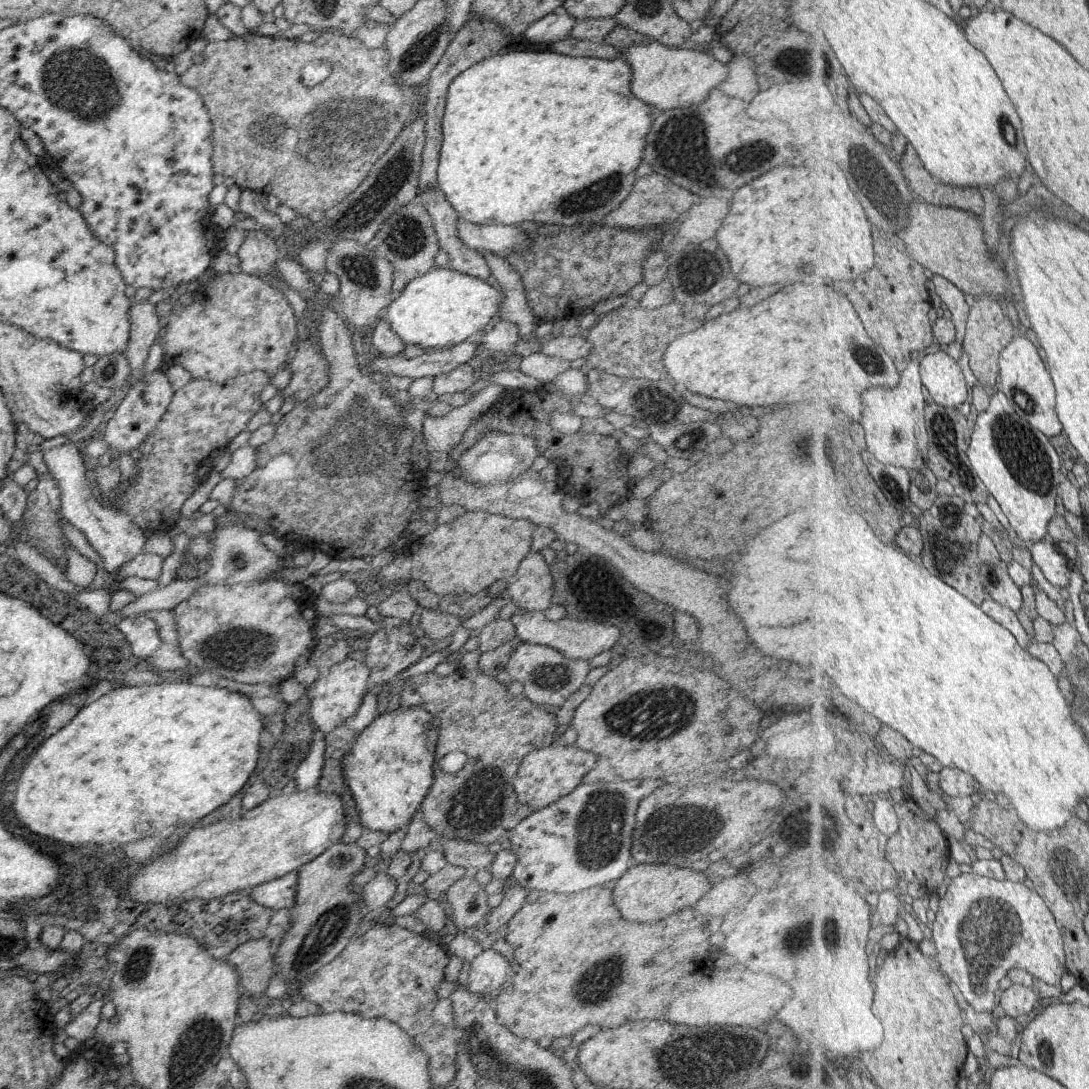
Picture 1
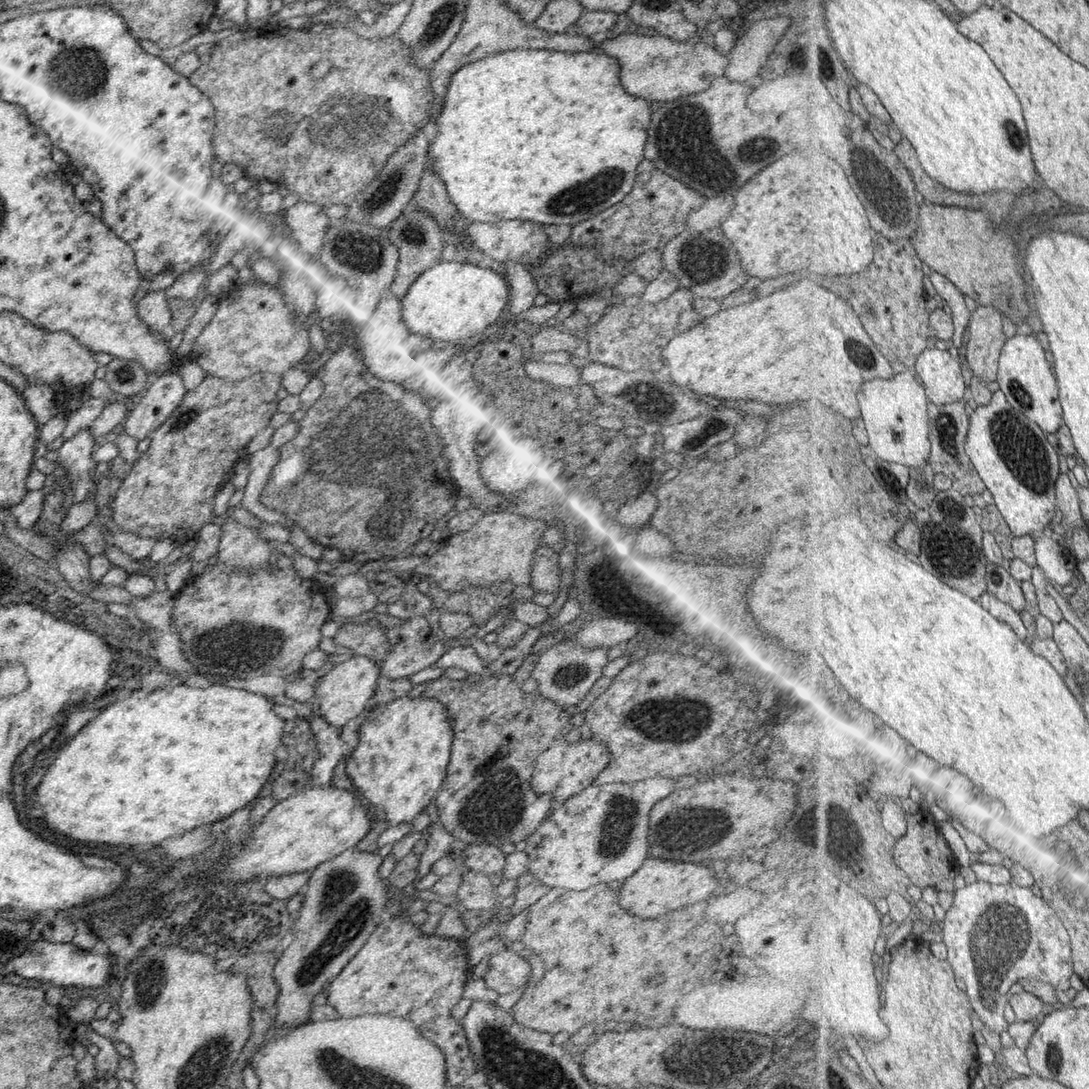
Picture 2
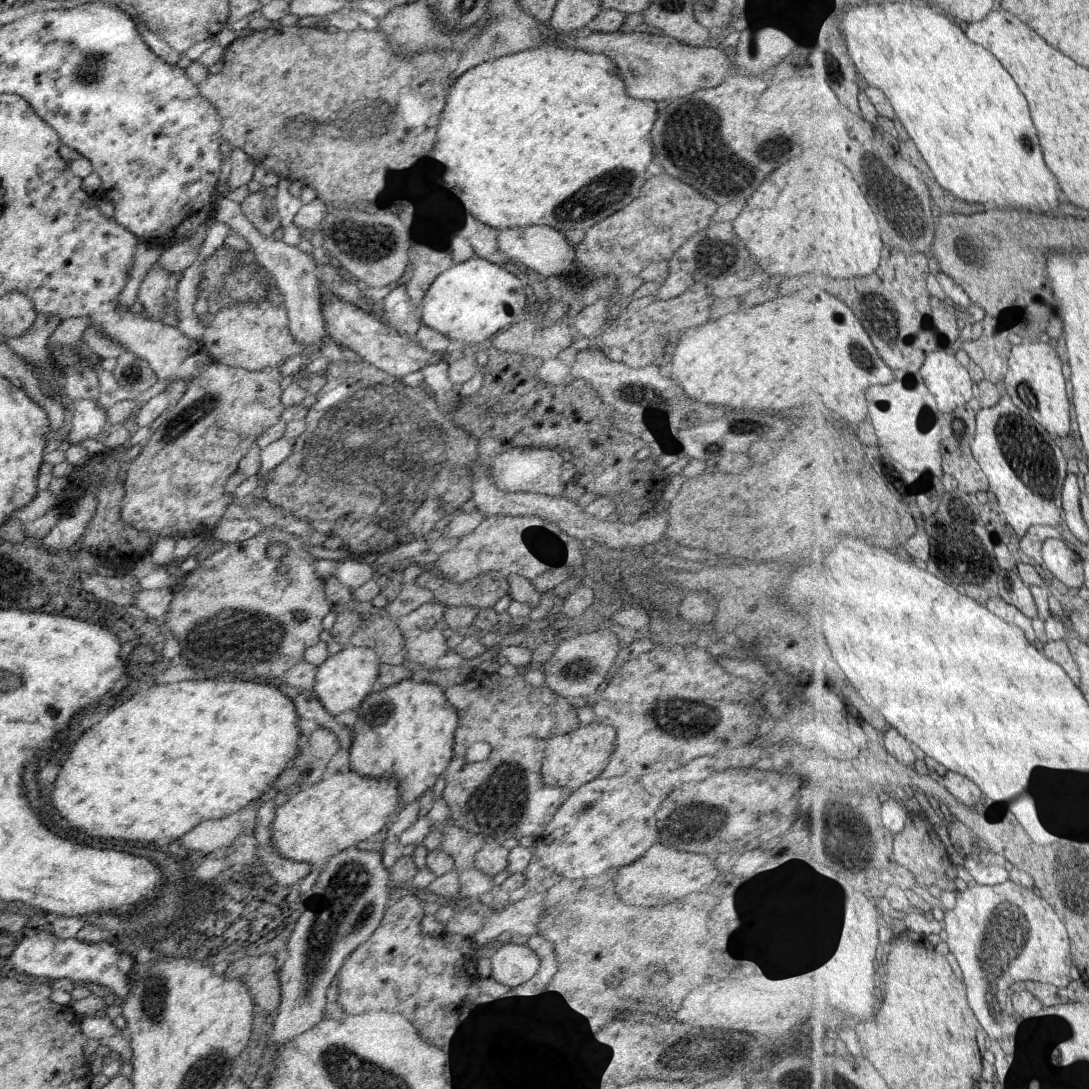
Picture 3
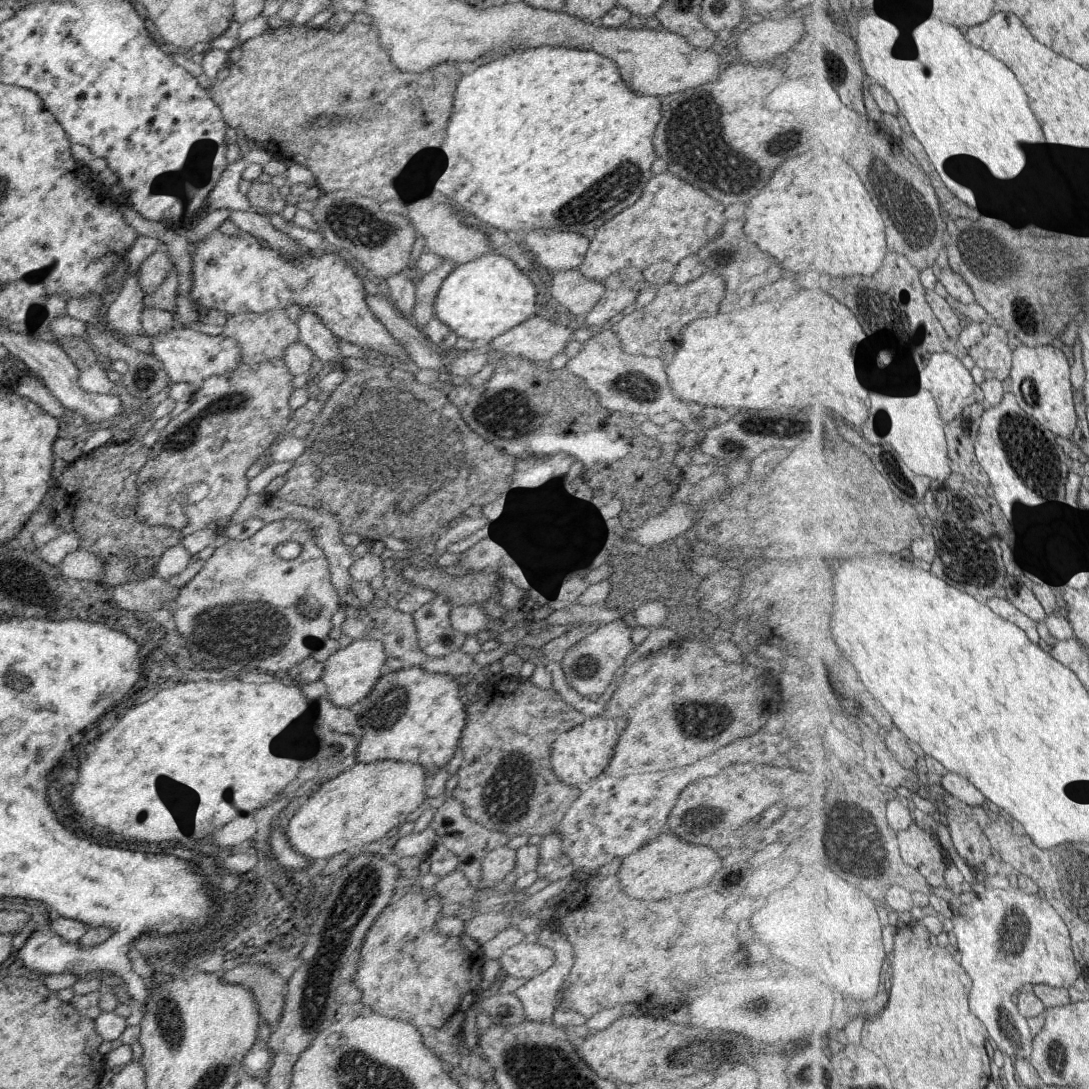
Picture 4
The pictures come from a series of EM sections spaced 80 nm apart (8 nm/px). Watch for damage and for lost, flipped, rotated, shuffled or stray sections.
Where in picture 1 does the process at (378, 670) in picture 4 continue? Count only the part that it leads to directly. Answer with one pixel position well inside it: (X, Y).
(332, 698)

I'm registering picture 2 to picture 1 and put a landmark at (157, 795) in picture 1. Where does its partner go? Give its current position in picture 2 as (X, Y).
(161, 798)

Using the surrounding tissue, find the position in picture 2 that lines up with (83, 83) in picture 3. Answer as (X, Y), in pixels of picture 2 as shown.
(78, 80)

